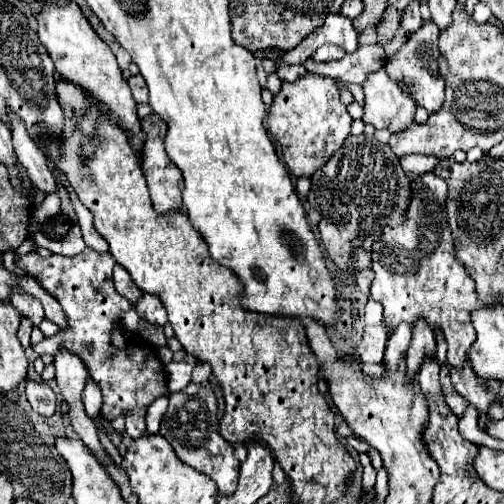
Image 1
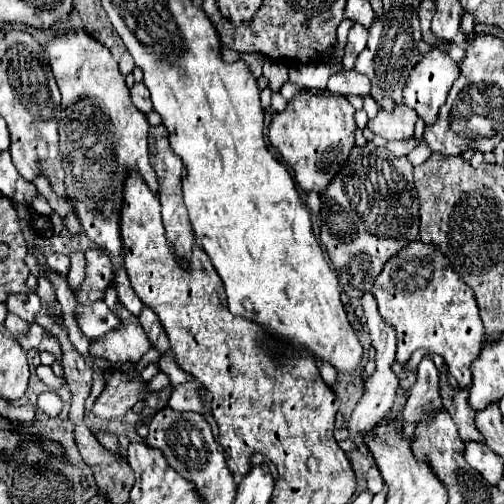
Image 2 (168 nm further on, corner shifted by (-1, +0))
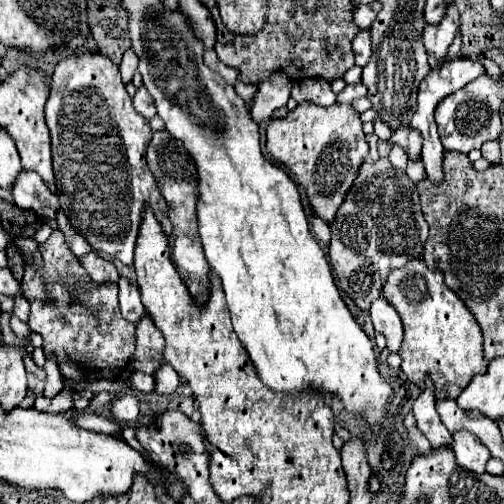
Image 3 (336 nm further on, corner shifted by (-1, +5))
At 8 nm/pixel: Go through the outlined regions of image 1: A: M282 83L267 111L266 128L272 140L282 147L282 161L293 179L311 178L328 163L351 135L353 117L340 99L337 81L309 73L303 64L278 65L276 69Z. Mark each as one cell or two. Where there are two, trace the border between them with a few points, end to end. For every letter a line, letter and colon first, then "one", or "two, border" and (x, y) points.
A: two, border (308, 73), (292, 81), (282, 81)

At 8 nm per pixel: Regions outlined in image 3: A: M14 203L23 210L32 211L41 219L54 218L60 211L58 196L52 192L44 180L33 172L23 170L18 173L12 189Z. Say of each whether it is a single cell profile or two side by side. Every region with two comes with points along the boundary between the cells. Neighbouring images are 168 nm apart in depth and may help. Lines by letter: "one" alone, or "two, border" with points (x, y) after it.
A: one

